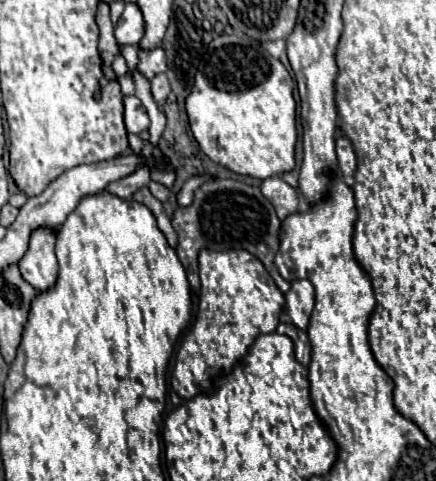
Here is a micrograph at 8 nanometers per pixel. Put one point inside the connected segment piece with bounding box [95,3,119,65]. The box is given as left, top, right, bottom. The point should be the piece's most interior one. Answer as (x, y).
(108, 47)

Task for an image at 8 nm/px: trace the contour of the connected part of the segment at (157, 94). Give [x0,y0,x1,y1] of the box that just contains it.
[151,75,169,107]

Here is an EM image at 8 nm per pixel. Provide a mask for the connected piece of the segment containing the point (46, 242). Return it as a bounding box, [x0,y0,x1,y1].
[19,225,57,291]

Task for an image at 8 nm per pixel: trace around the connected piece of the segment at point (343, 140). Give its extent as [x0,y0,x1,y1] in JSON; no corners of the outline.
[335,137,357,177]

